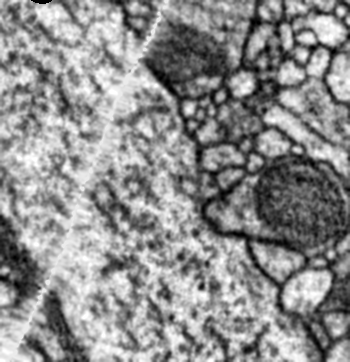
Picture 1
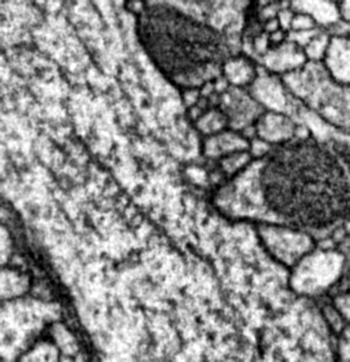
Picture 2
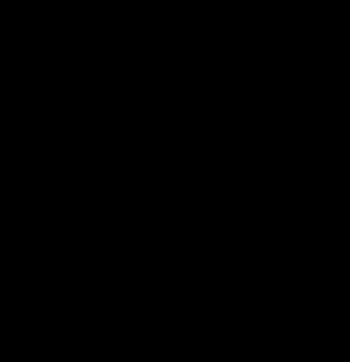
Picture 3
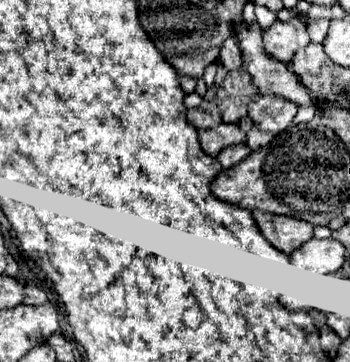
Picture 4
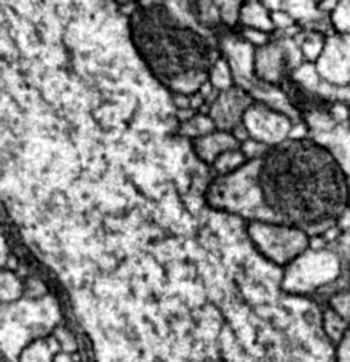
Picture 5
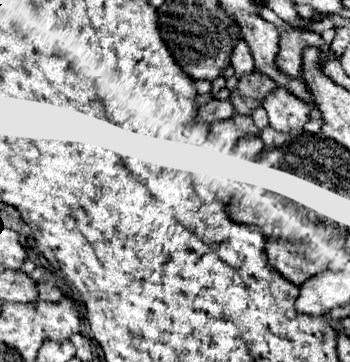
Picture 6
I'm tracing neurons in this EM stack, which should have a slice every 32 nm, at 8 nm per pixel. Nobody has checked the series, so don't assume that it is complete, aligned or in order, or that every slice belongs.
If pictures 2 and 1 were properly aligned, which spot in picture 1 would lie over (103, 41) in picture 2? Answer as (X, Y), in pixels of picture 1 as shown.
(99, 57)

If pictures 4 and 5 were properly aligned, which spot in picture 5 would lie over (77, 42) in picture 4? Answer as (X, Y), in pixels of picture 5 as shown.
(72, 59)

